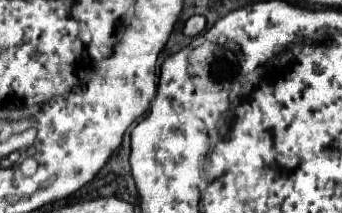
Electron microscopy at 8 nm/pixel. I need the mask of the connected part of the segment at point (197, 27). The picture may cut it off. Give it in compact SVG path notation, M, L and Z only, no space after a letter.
M191 16L183 26L183 34L191 36L191 38L199 36L203 30L205 30L205 18L203 16Z

